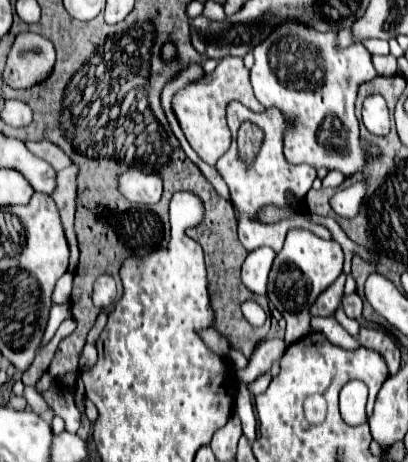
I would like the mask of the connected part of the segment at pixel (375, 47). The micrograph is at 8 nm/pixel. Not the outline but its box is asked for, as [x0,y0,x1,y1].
[362,38,390,55]

